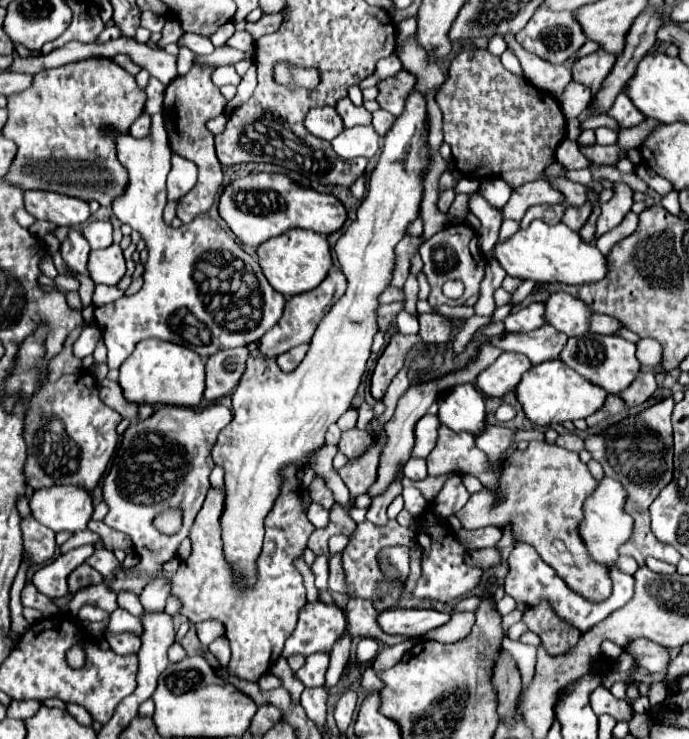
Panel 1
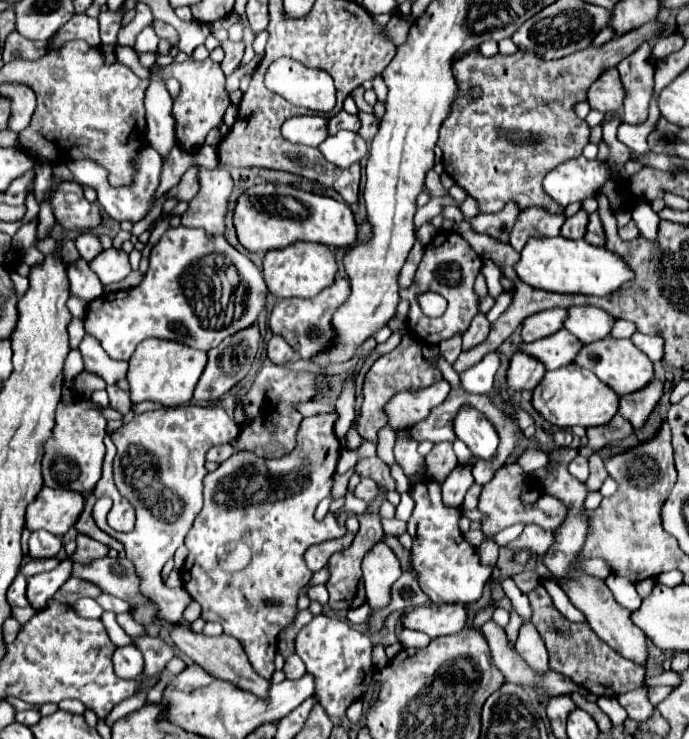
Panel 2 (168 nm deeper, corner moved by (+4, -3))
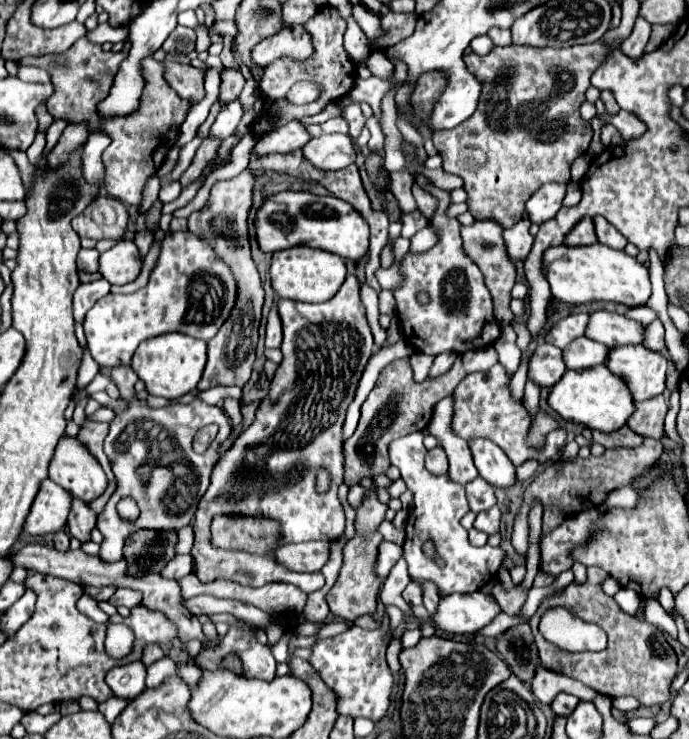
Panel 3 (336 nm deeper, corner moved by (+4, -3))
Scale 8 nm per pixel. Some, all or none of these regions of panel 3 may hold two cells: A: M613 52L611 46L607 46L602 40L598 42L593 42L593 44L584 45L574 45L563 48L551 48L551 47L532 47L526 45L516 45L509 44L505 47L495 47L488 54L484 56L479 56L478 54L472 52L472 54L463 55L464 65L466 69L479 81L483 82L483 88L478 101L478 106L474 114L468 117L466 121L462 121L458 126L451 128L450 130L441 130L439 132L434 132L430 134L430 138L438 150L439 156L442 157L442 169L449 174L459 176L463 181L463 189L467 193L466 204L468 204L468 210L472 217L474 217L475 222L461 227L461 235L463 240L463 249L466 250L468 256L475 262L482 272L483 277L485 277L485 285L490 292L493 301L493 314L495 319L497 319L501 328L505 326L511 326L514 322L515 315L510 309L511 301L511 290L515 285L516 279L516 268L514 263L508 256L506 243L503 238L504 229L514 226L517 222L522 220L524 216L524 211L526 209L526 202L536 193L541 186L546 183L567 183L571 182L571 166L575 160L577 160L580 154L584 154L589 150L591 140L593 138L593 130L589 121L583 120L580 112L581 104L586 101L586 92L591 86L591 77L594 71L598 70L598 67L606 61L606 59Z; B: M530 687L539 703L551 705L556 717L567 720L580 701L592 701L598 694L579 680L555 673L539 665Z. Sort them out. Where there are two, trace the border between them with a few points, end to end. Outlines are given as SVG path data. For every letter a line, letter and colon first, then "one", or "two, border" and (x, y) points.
A: two, border (475, 220), (490, 217), (505, 228)
B: two, border (581, 700), (573, 694), (561, 692), (551, 704)

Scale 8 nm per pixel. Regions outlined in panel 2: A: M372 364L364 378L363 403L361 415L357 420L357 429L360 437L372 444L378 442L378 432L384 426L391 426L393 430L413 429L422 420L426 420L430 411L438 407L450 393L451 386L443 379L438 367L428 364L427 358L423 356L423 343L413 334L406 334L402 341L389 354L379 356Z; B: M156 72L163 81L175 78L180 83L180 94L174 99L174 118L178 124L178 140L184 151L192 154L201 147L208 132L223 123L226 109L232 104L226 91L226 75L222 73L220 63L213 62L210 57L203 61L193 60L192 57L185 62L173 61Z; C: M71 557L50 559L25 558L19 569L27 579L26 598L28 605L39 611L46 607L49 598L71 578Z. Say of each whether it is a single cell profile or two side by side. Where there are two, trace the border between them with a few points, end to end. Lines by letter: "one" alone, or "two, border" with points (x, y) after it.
A: two, border (442, 379), (419, 390), (402, 390), (396, 393), (384, 406), (389, 424)
B: one
C: two, border (62, 557), (48, 571), (35, 573), (26, 578)

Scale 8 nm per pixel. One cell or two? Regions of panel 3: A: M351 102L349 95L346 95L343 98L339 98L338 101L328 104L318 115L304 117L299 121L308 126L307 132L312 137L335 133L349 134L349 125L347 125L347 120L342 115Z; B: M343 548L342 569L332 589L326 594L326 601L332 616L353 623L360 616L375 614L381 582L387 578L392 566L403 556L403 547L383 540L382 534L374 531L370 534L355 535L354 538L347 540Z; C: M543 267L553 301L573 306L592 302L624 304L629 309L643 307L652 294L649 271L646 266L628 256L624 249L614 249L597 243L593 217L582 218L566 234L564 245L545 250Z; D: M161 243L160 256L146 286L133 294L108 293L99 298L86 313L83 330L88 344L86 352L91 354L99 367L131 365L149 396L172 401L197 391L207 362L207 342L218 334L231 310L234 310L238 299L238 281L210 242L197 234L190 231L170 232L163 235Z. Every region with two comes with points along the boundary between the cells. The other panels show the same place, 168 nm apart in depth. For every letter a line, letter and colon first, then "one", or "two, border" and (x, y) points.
A: two, border (341, 116), (324, 121), (308, 126)
B: two, border (382, 539), (378, 545), (372, 566), (373, 575), (381, 581)
C: two, border (596, 243), (575, 246), (564, 245)
D: two, border (206, 342), (178, 331), (155, 335), (145, 339), (135, 349), (131, 364)

